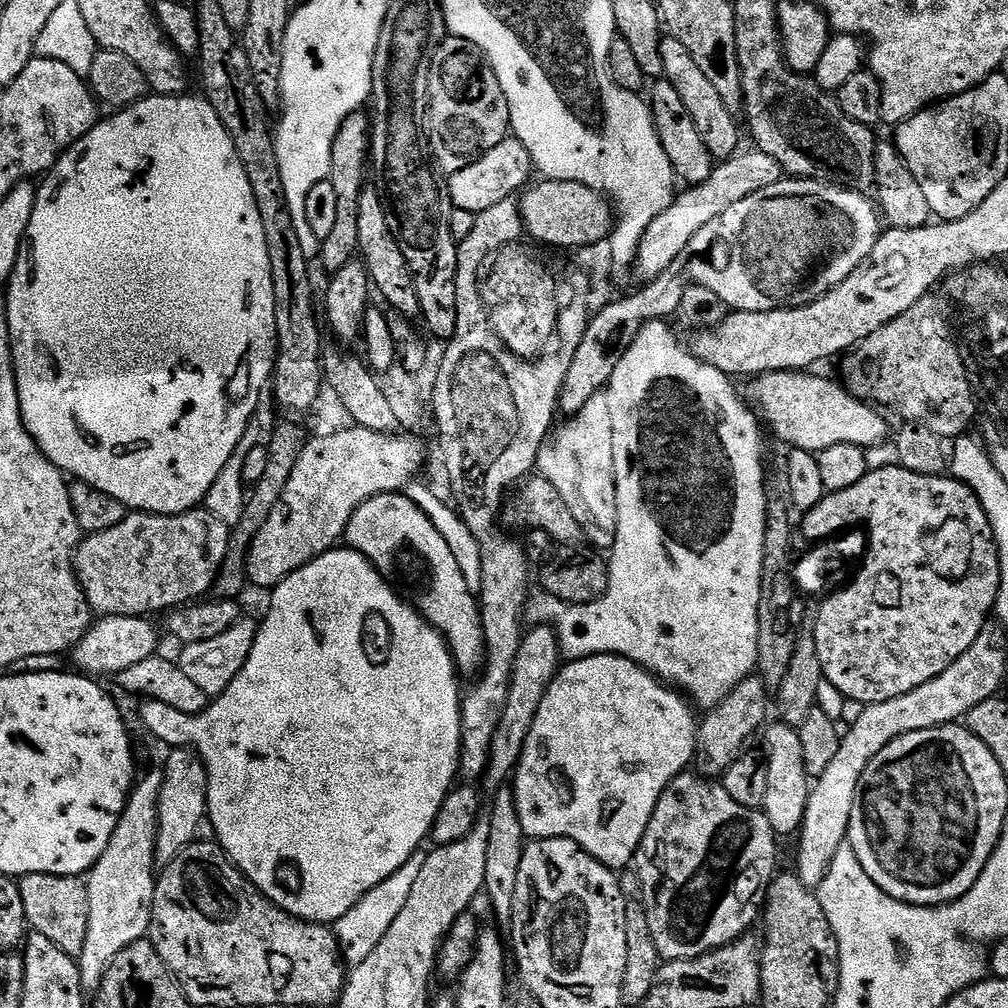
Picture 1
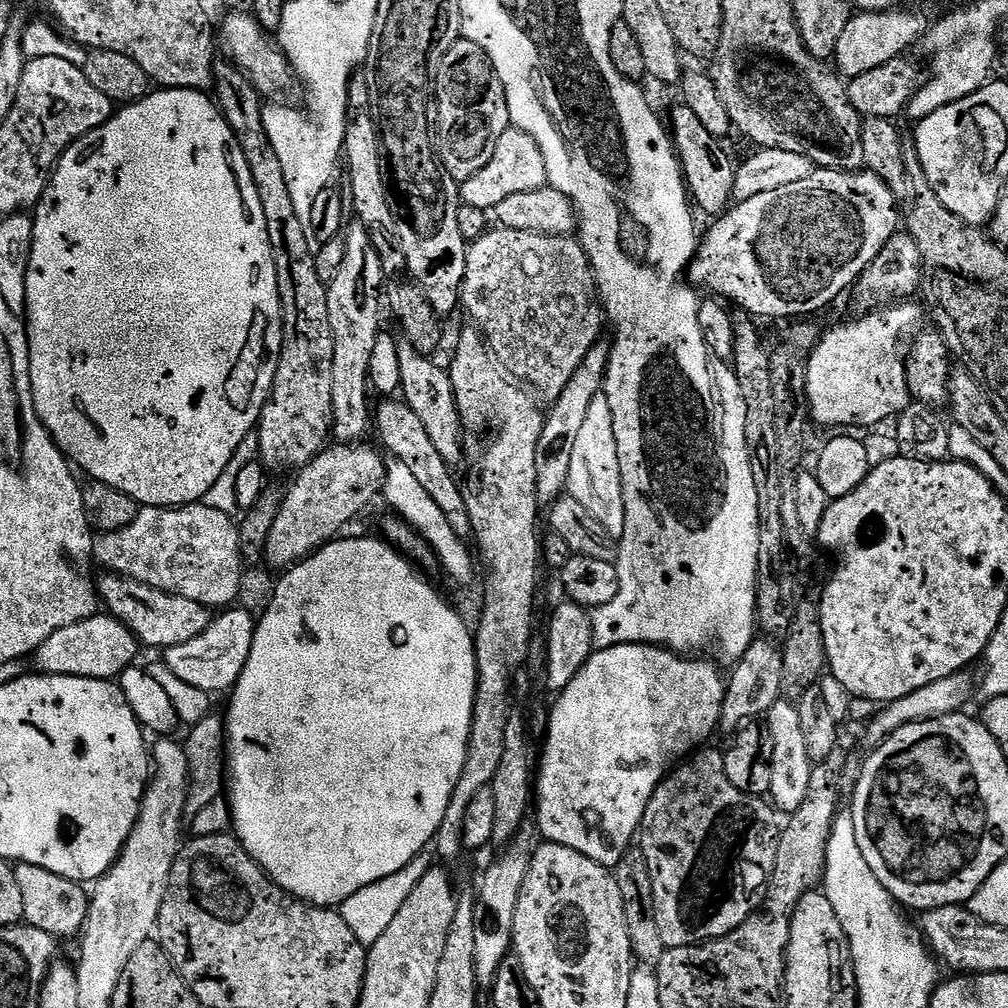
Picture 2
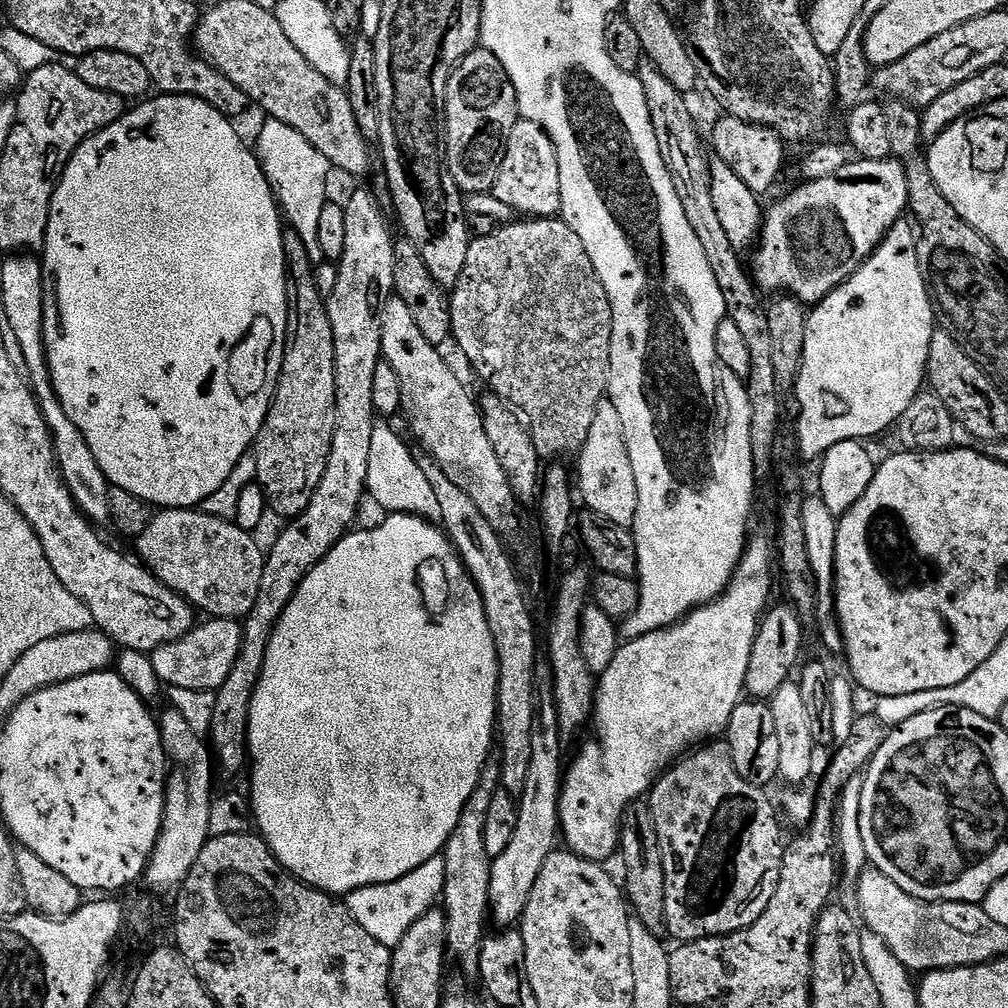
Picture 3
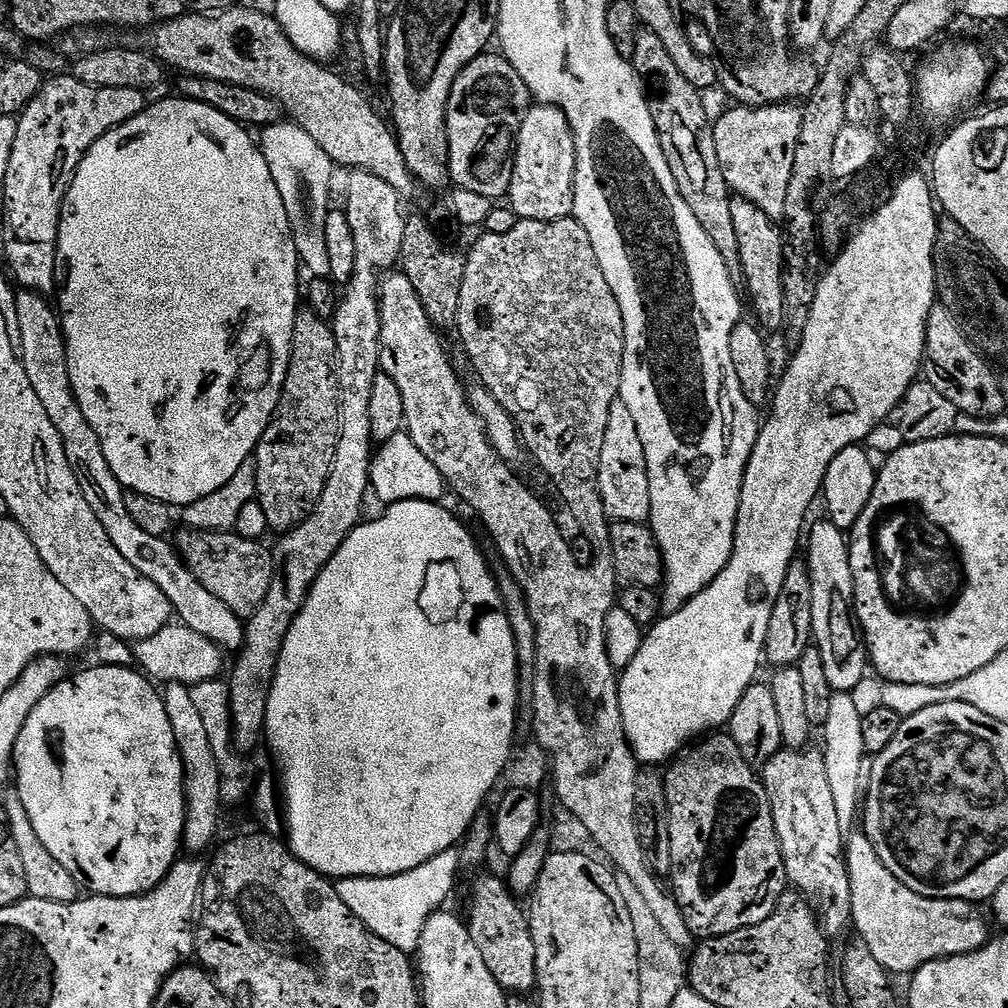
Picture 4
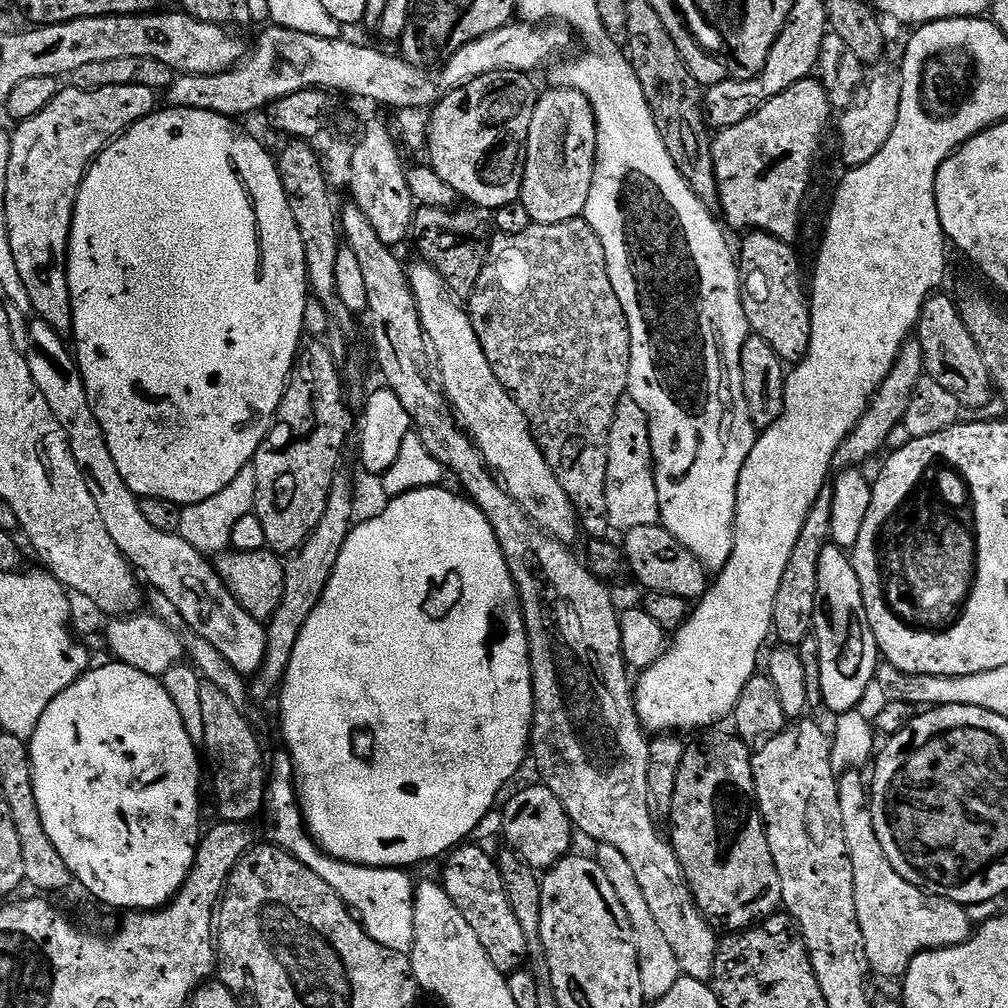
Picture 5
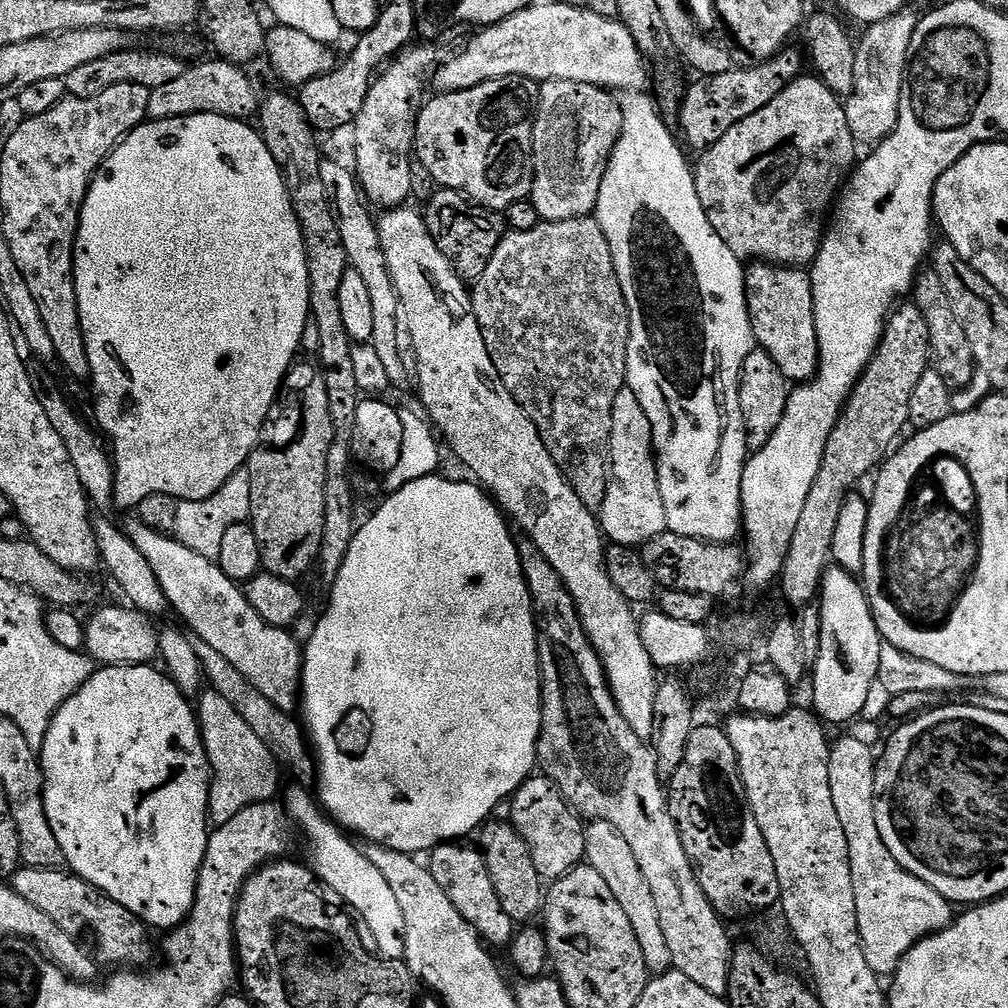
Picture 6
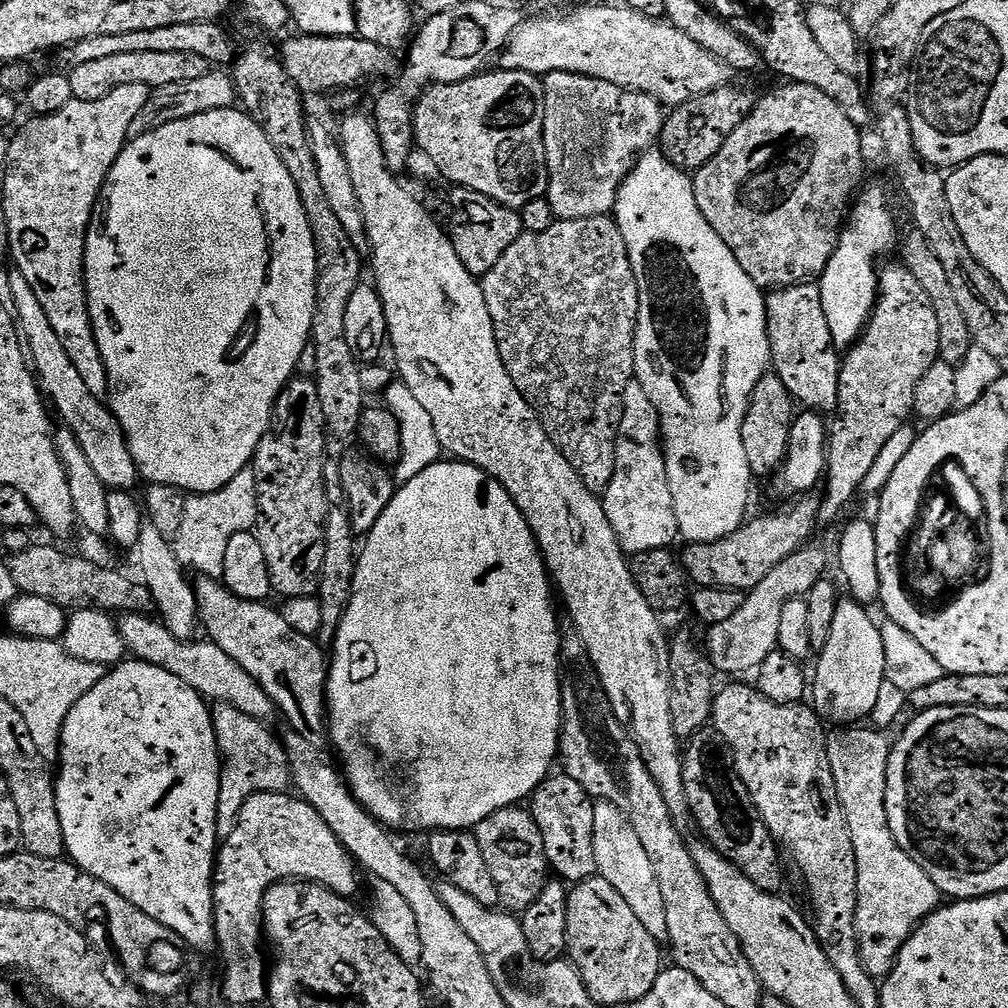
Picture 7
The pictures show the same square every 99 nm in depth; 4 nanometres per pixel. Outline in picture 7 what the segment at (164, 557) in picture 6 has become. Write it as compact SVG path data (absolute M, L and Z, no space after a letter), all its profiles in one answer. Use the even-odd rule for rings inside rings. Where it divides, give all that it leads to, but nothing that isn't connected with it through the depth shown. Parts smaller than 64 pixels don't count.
M200 578L194 584L198 624L208 631L207 639L222 651L272 699L276 711L288 719L287 727L302 734L306 742L327 749L326 719L326 652L313 637L298 634L289 626L283 611L271 608L271 603L243 600L216 578Z

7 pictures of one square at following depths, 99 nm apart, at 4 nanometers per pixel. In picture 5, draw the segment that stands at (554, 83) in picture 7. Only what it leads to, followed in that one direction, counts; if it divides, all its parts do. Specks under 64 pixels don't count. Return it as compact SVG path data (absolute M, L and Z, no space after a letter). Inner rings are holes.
M559 86L551 89L536 101L534 118L530 122L528 145L524 151L524 181L520 187L519 203L528 211L528 220L538 224L561 224L584 215L586 198L590 198L590 186L596 165L596 116L592 104L580 92Z

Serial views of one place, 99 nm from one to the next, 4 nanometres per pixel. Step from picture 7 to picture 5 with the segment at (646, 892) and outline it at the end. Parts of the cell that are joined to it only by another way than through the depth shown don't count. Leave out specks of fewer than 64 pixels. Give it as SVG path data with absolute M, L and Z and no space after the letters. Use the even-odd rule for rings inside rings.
M600 844L597 849L597 852L594 852L594 858L602 866L606 878L614 886L614 894L618 902L622 902L628 920L632 924L632 937L636 939L638 962L642 974L642 994L645 1001L658 1001L666 994L670 994L670 990L674 990L676 983L682 979L678 958L674 958L674 950L670 950L670 942L666 942L666 934L658 930L658 922L654 922L654 914L650 914L650 906L646 904L646 898L634 878L634 870L630 862L626 862L622 853L609 844Z

